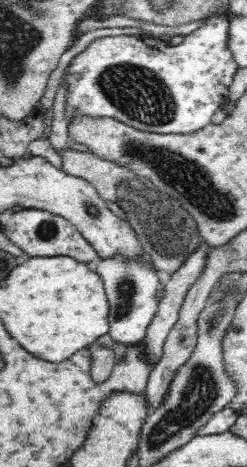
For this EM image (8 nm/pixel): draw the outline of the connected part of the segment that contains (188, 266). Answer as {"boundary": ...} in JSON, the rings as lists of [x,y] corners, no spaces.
{"boundary":[[[202,240],[200,246],[187,258],[185,264],[162,286],[164,292],[163,297],[159,300],[158,312],[156,312],[152,322],[148,325],[145,339],[142,342],[142,359],[148,363],[148,366],[154,366],[162,358],[164,344],[174,323],[178,320],[180,308],[187,294],[187,290],[192,286],[193,282],[196,282],[198,274],[200,274],[202,268],[204,268],[208,247],[210,246],[208,244],[206,245],[206,242]]]}

